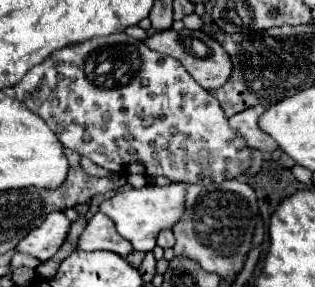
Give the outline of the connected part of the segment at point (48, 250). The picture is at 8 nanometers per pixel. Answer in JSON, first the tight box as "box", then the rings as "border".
{"box":[16,213,70,261],"border":[[[50,213],[46,217],[46,221],[30,231],[20,245],[16,247],[16,251],[20,253],[30,253],[42,261],[48,261],[50,257],[56,255],[56,251],[60,249],[60,245],[66,241],[68,229],[70,229],[70,219],[64,213]]]}

